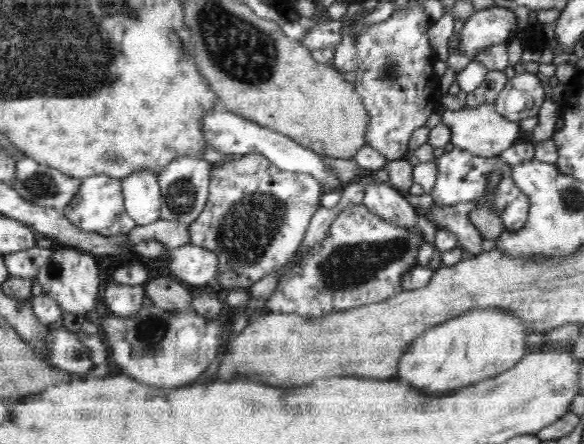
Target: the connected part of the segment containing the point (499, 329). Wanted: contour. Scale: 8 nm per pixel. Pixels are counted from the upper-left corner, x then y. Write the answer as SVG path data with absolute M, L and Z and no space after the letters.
M501 309L472 310L414 338L400 357L396 379L412 384L428 397L478 384L514 368L528 354L529 333L518 318Z

